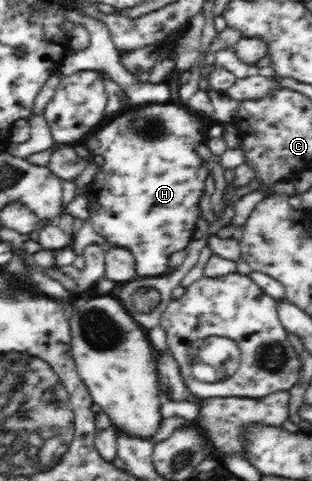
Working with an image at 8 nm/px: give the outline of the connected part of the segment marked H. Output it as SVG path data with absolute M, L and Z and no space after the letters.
M172 102L170 104L138 105L137 107L130 105L121 111L120 116L116 116L112 122L101 126L98 131L91 133L82 142L86 146L86 149L92 153L92 157L100 155L104 158L104 166L101 166L99 169L100 174L97 173L93 178L91 182L92 189L88 193L92 228L96 234L105 238L113 247L128 248L134 255L134 258L136 258L136 272L140 276L158 277L159 275L167 274L169 272L169 256L174 254L174 252L178 252L178 250L184 250L193 240L194 226L196 226L197 220L201 217L200 198L204 194L204 180L210 174L210 170L202 163L203 158L197 153L196 147L206 144L208 139L207 131L209 130L209 126L214 123L212 120L194 116L192 112L184 110L182 105L176 106Z

